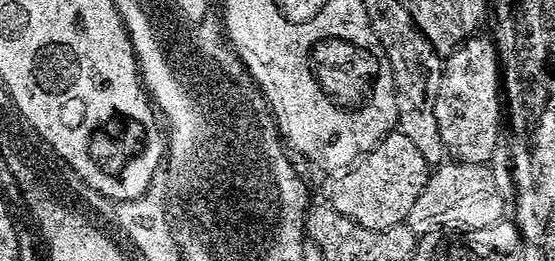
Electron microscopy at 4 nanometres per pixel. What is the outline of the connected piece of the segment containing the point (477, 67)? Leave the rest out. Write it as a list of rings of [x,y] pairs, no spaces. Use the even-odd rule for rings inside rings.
[[[471,36],[444,59],[440,84],[433,92],[433,111],[442,146],[462,165],[488,165],[498,140],[501,115],[501,73],[496,45]]]

